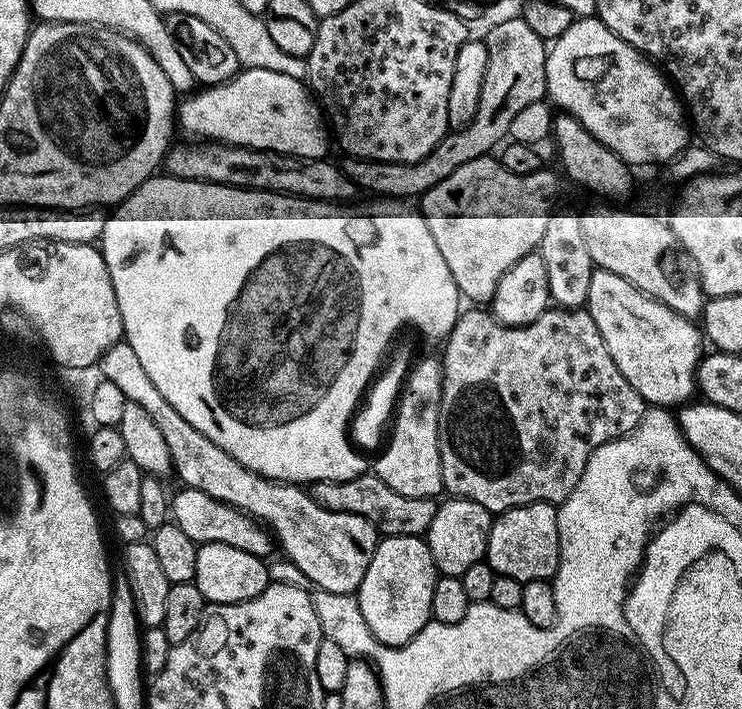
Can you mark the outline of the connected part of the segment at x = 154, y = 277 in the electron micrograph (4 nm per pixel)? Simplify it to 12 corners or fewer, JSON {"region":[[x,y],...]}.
{"region":[[151,176],[123,339],[267,480],[365,475],[388,336],[462,297],[419,211]]}

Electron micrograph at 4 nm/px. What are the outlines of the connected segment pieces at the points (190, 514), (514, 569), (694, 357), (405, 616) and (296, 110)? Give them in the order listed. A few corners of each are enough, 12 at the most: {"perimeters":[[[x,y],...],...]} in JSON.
{"perimeters":[[[177,487],[170,520],[196,545],[268,558],[274,537],[233,504]],[[557,505],[493,519],[486,563],[497,576],[552,580]],[[596,268],[586,311],[645,405],[697,395],[702,332]],[[383,537],[355,593],[372,637],[403,648],[432,620],[427,539]],[[244,68],[178,104],[200,142],[322,160],[304,80]]]}

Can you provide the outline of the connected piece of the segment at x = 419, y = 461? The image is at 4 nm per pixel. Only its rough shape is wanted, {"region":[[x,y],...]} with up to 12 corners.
{"region":[[411,365],[374,474],[406,498],[444,492],[444,365]]}

